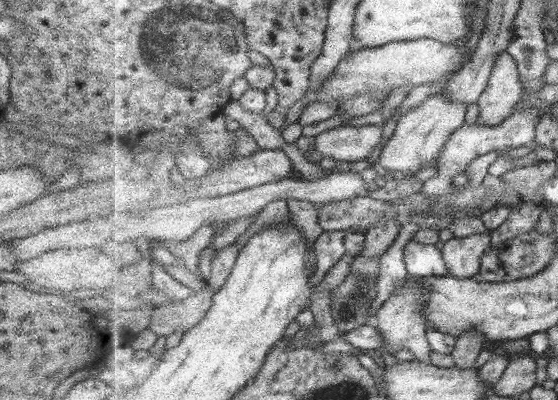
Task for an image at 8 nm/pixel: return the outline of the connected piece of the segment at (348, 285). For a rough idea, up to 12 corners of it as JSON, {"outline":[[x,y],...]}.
{"outline":[[350,273],[334,289],[335,322],[343,332],[377,321],[369,307],[377,277]]}

